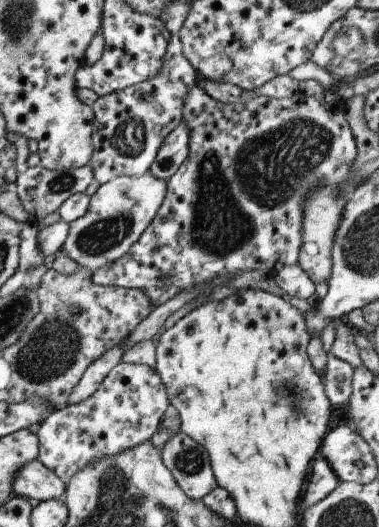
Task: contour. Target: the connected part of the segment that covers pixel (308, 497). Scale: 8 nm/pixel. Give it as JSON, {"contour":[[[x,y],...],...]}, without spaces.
{"contour":[[[317,455],[311,461],[311,471],[309,471],[309,479],[307,479],[307,491],[303,493],[299,505],[303,509],[315,505],[325,499],[338,483],[339,481],[328,461]]]}

